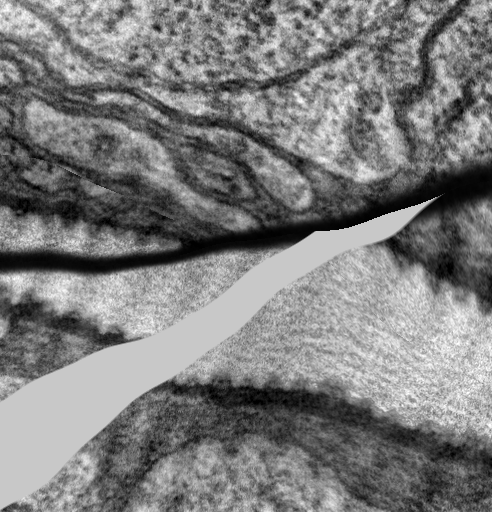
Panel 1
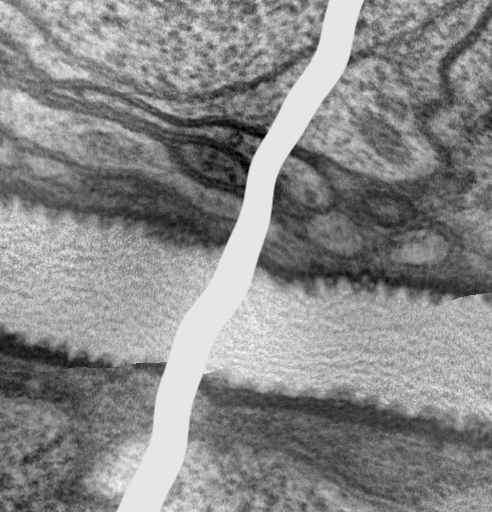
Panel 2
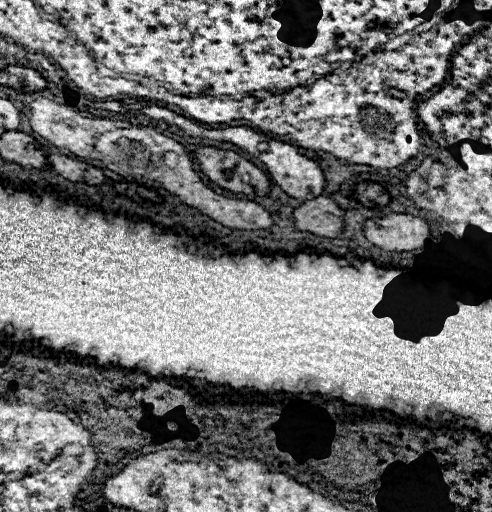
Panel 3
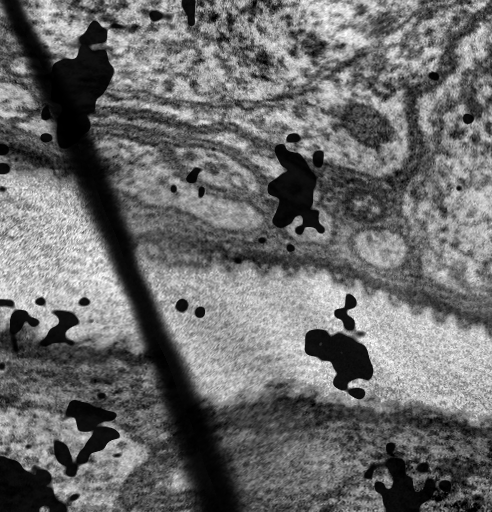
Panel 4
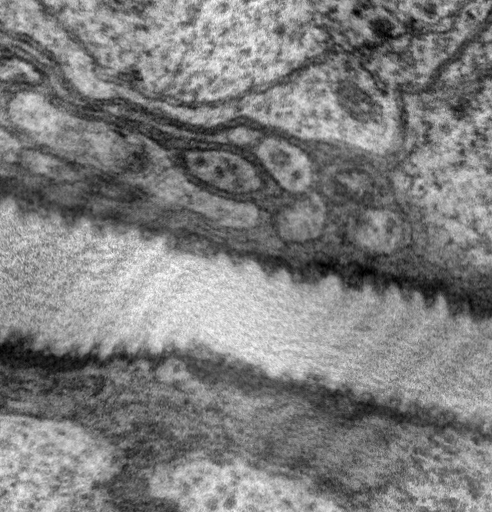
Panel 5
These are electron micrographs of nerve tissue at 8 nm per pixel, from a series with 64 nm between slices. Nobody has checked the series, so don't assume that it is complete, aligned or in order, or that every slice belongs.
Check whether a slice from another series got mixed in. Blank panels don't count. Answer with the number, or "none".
none

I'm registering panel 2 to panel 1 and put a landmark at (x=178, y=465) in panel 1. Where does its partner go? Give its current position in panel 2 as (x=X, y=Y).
(x=140, y=444)

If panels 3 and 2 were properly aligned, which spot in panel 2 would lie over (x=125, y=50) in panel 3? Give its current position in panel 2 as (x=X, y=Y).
(x=79, y=35)

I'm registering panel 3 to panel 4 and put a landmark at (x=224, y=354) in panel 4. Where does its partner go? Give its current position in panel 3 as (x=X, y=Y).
(x=250, y=339)

